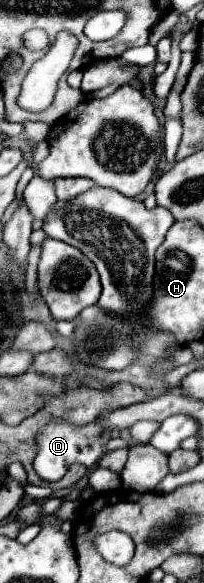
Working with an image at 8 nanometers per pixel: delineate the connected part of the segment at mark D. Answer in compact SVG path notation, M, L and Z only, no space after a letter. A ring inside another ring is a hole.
M48 423L38 435L38 453L34 457L34 471L44 481L60 481L68 467L80 463L84 467L94 467L104 455L102 447L102 429L96 423L88 423L84 427L74 427L70 423Z

